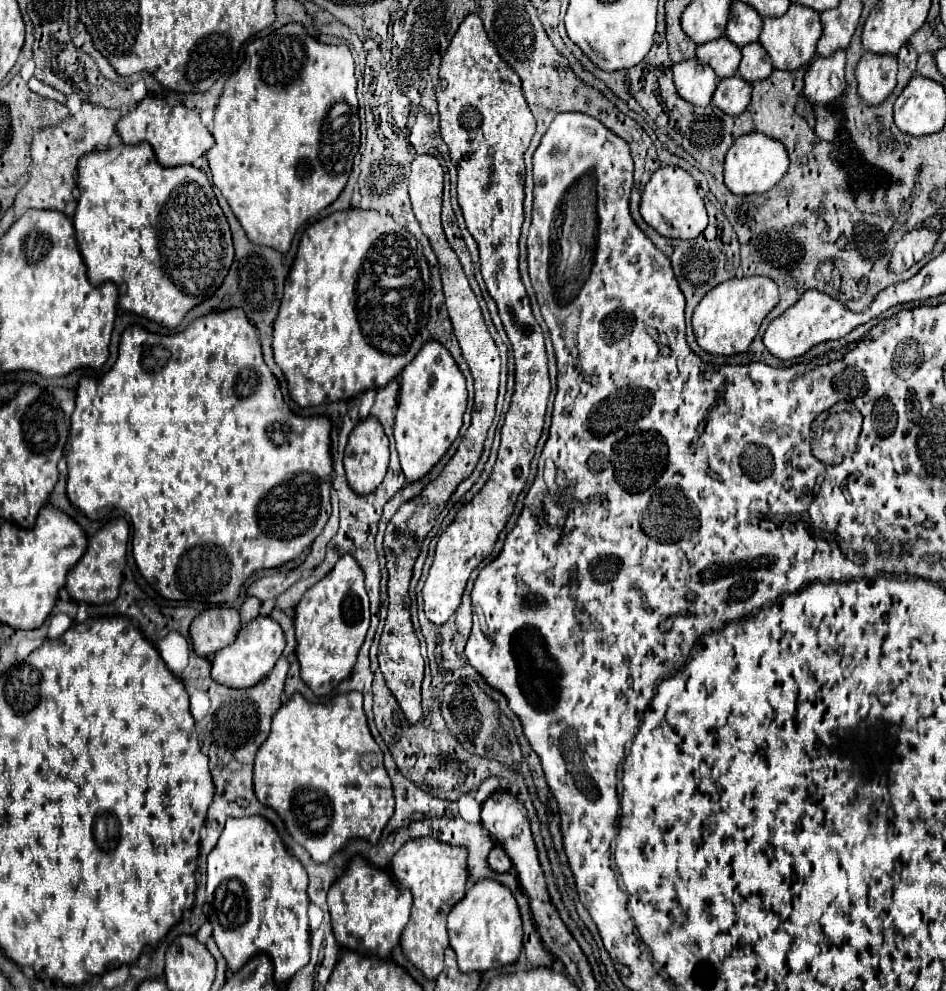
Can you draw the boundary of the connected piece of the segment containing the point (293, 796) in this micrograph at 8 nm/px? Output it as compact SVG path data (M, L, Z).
M294 694L274 716L268 740L256 752L254 764L256 798L276 810L290 836L312 856L314 862L328 862L350 840L360 838L376 844L394 812L392 780L382 764L382 750L370 734L362 710L362 694L336 694L324 704L312 704L302 694Z

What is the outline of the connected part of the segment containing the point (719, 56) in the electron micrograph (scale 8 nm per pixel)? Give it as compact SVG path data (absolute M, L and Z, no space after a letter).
M726 36L700 44L696 50L696 56L708 64L718 78L728 78L736 74L736 68L740 64L740 48L732 44Z

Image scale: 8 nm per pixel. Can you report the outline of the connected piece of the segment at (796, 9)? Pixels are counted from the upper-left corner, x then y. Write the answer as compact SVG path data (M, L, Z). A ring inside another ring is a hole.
M792 4L790 10L784 16L764 18L764 28L762 28L762 34L760 34L760 44L764 46L764 50L772 58L774 68L778 68L778 70L796 70L802 64L812 60L820 34L822 34L820 14L816 10L812 10L812 8Z

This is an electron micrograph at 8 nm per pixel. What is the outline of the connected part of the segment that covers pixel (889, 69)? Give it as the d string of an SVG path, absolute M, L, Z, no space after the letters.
M864 52L856 66L858 92L866 104L880 104L896 86L896 56Z

